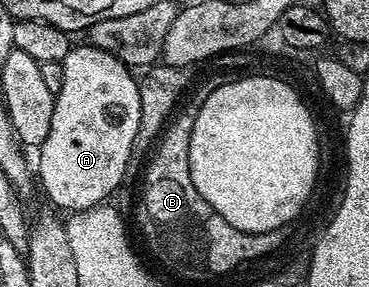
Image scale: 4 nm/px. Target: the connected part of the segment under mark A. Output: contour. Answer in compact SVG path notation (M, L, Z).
M82 43L72 46L61 65L61 89L64 92L54 98L51 129L38 150L37 179L55 206L71 211L70 213L78 213L108 200L126 180L127 160L130 158L139 129L142 97L138 78L133 77L134 72L130 66L125 65L117 56L94 45Z

